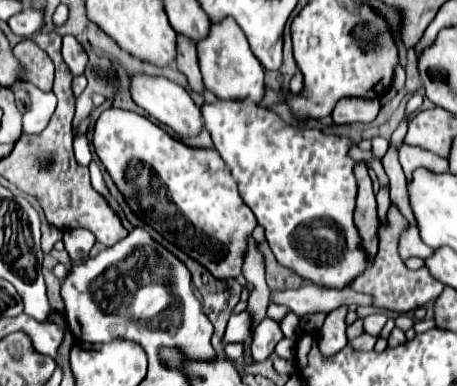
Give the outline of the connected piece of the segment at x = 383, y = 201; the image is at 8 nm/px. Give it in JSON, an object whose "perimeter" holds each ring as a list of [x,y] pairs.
{"perimeter":[[[387,185],[380,188],[378,193],[375,195],[377,202],[377,215],[381,224],[387,222],[387,212],[391,205],[390,201],[390,186]]]}

